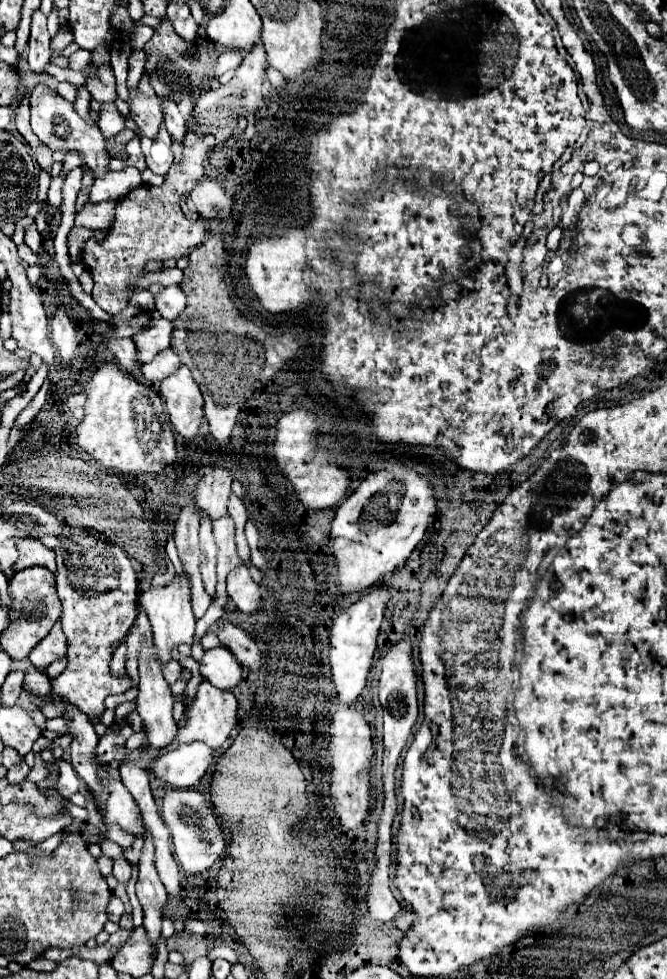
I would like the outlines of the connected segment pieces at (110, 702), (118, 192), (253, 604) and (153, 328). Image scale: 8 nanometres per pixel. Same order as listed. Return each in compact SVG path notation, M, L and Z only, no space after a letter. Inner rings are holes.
M133 687L133 689L127 691L127 693L110 695L105 699L105 706L106 708L116 708L119 704L131 701L131 699L135 699L135 697L137 697L137 687Z
M123 167L121 171L115 173L105 173L103 177L95 179L91 187L91 201L101 203L101 201L117 201L125 197L131 189L141 185L139 169L135 167Z
M245 565L235 567L227 575L227 593L235 601L239 611L243 611L245 615L251 615L257 611L257 605L261 601L261 589L251 579L251 573Z
M151 319L139 333L133 335L137 345L137 363L149 363L157 351L169 347L171 339L171 321L167 319Z

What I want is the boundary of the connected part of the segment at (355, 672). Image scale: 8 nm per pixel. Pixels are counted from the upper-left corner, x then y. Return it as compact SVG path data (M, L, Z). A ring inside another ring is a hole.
M373 589L365 593L357 603L345 609L329 629L329 667L331 667L331 681L335 685L337 701L343 705L351 705L367 685L367 675L371 669L371 661L377 649L377 635L383 621L383 609L389 601L387 589Z

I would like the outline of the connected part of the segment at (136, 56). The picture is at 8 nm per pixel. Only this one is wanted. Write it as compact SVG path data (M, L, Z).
M133 51L129 57L129 77L127 77L127 87L135 89L145 67L145 53L143 51Z

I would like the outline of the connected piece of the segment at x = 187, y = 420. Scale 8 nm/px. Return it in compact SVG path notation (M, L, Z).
M181 365L175 373L161 381L161 395L175 431L185 439L193 439L203 415L203 397L187 365Z

